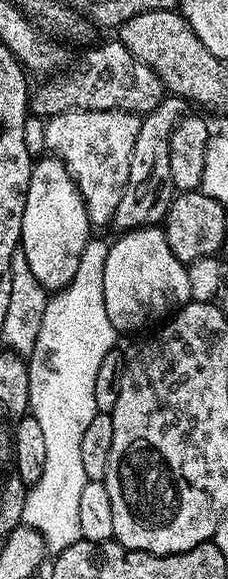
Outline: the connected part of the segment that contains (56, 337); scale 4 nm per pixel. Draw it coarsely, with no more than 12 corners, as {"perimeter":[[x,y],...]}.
{"perimeter":[[89,238],[27,356],[46,469],[23,526],[59,553],[80,540],[82,436],[117,346],[109,240]]}

